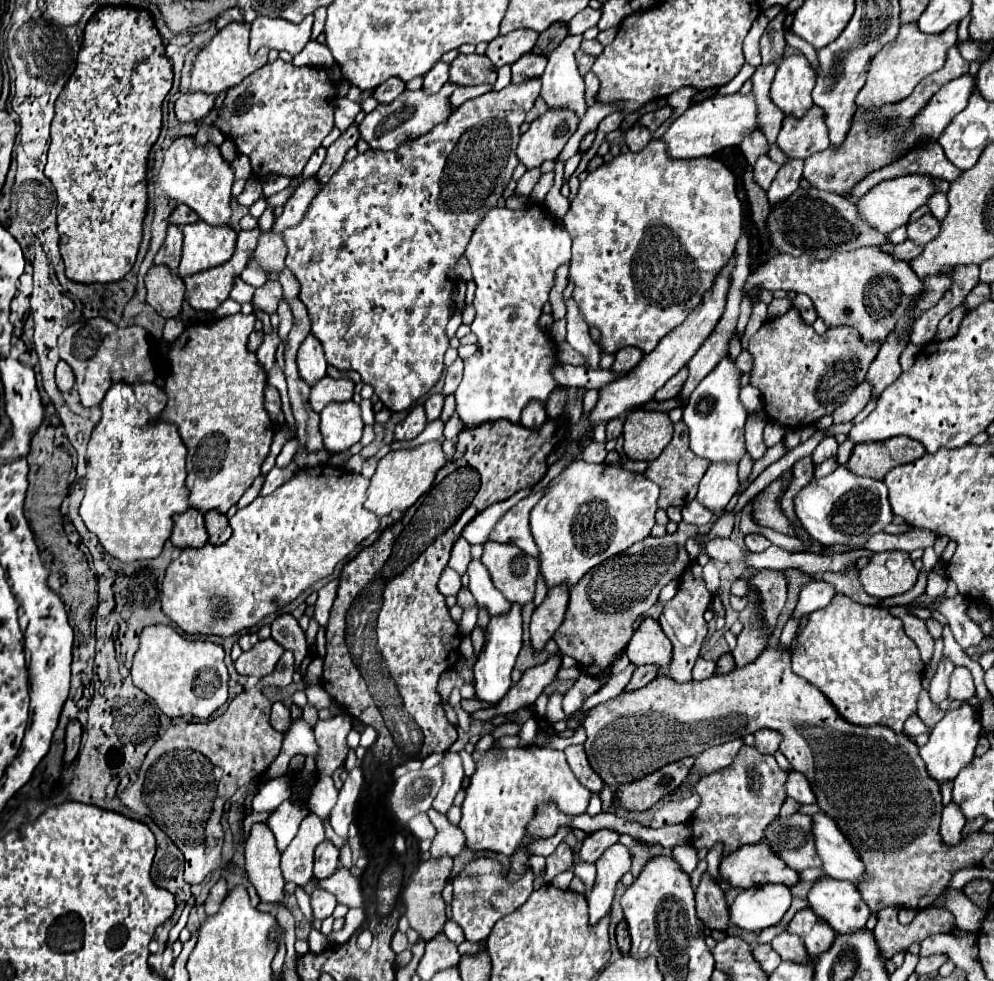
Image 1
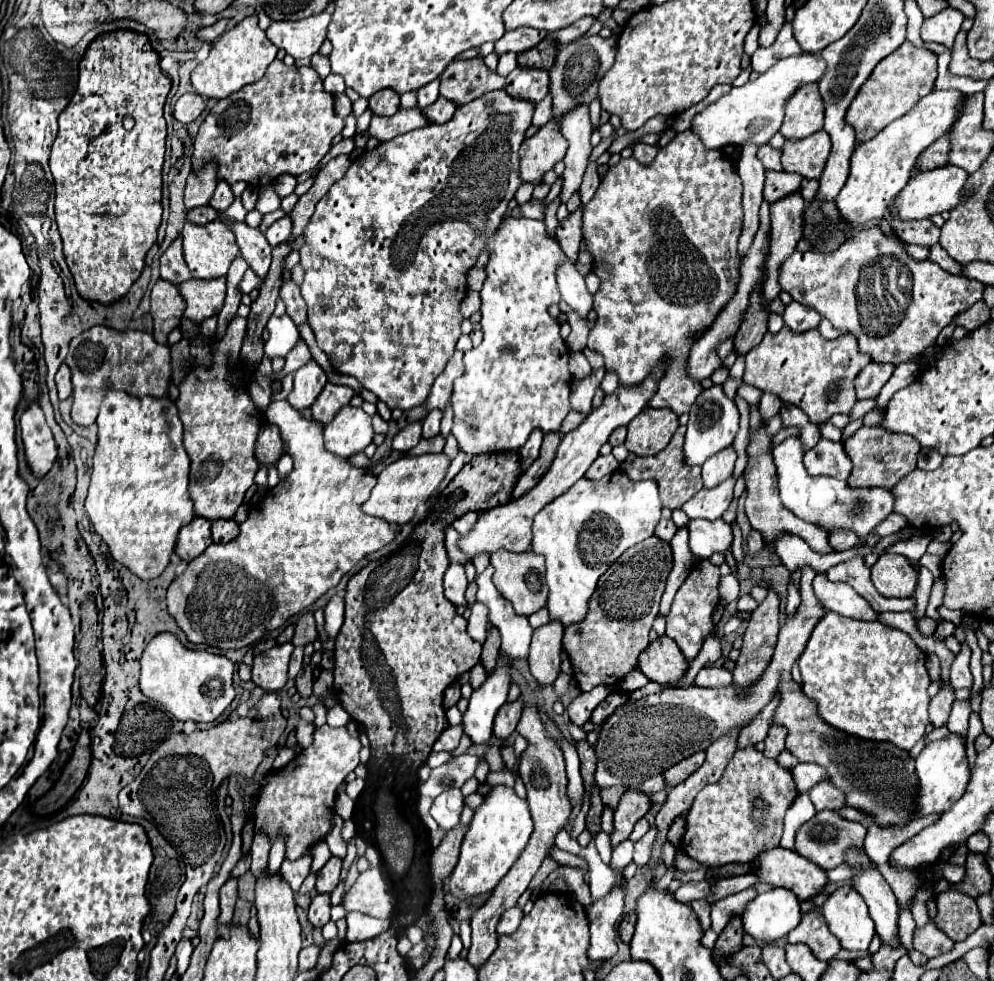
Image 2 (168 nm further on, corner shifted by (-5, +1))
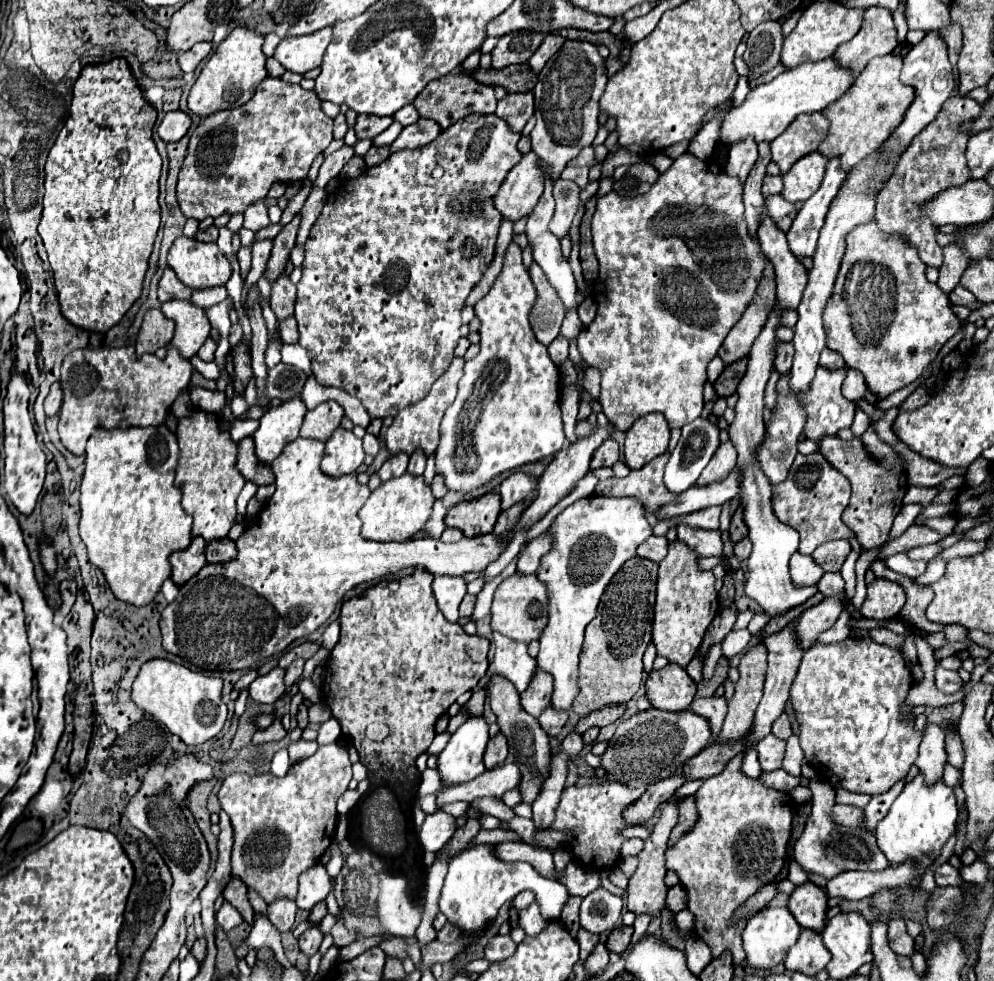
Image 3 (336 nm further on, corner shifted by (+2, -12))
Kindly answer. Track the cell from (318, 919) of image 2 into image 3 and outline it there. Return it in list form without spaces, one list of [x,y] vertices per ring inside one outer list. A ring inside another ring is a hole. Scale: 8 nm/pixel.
[[[308,928],[300,938],[298,938],[298,946],[300,946],[300,952],[304,952],[306,956],[314,956],[322,944],[322,932],[320,928]]]

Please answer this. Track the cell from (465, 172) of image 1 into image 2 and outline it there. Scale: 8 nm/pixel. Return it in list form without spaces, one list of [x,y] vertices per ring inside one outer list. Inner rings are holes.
[[[505,89],[489,91],[487,95],[471,101],[471,103],[459,105],[453,119],[443,125],[431,125],[431,127],[425,127],[423,131],[411,131],[407,135],[399,135],[391,141],[381,143],[373,151],[361,153],[351,163],[351,167],[347,169],[343,179],[339,179],[329,189],[329,193],[317,203],[317,209],[311,215],[311,219],[303,231],[305,243],[299,249],[299,257],[301,257],[299,265],[305,271],[305,281],[301,285],[301,295],[309,307],[307,321],[315,333],[317,345],[329,355],[329,361],[335,367],[335,371],[339,371],[343,375],[353,375],[355,379],[359,379],[361,385],[367,391],[373,391],[379,397],[379,401],[387,403],[389,409],[407,411],[417,405],[423,405],[427,395],[431,393],[431,383],[439,377],[439,373],[443,371],[443,367],[447,365],[449,357],[455,351],[457,339],[461,335],[459,325],[463,321],[459,305],[467,293],[465,275],[475,265],[489,235],[493,235],[495,227],[499,227],[499,223],[507,211],[507,203],[513,199],[515,191],[521,185],[519,147],[525,139],[527,127],[531,125],[533,109],[535,109],[535,103],[523,101],[523,99],[513,99],[511,95],[507,95]]]

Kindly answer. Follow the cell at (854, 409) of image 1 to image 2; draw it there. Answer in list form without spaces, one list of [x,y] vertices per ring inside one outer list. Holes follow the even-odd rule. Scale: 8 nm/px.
[[[869,363],[867,371],[863,371],[863,375],[859,375],[859,379],[855,379],[855,391],[857,391],[857,399],[871,399],[877,397],[877,393],[881,391],[881,387],[889,381],[889,377],[893,375],[895,367],[891,363]]]

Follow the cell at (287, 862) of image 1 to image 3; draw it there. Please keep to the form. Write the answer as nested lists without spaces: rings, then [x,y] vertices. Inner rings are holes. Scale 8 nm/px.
[[[276,900],[276,904],[268,904],[270,910],[270,922],[280,930],[288,932],[292,930],[294,924],[294,914],[296,914],[296,904],[290,900]]]

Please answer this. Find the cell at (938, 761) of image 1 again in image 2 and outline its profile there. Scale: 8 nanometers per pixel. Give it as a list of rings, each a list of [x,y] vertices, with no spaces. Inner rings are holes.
[[[949,733],[941,741],[931,741],[927,747],[921,751],[921,755],[915,761],[917,765],[917,775],[919,775],[919,815],[929,815],[929,813],[945,813],[965,791],[967,781],[969,781],[969,761],[967,761],[967,747],[965,747],[965,737],[957,733]]]

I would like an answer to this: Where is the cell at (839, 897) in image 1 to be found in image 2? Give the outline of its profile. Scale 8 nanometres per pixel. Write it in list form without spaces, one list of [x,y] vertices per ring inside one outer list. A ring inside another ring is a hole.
[[[841,885],[835,889],[823,903],[821,911],[843,949],[867,951],[875,935],[875,927],[869,917],[867,903],[851,885]]]

